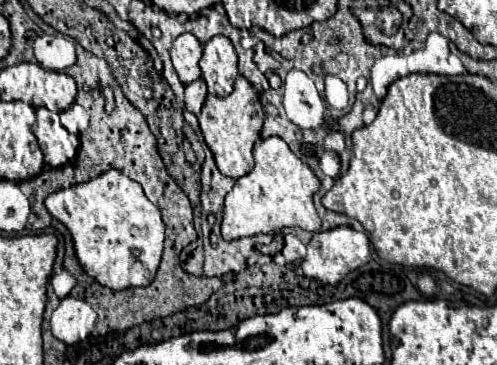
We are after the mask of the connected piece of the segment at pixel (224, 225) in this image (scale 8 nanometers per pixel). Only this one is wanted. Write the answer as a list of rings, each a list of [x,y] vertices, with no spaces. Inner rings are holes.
[[[277,136],[259,140],[253,148],[253,158],[253,170],[237,178],[233,190],[225,198],[220,228],[222,238],[237,240],[255,234],[271,234],[285,226],[299,226],[303,230],[319,232],[321,218],[313,206],[313,194],[319,190],[321,182],[313,170],[291,152],[285,140]]]

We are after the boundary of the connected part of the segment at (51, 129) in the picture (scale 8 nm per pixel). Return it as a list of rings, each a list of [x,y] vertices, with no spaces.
[[[47,108],[37,110],[37,124],[35,124],[35,136],[39,140],[41,152],[45,156],[45,162],[49,166],[65,166],[71,162],[79,148],[79,138],[75,134],[69,134],[61,122],[59,114],[49,112]]]

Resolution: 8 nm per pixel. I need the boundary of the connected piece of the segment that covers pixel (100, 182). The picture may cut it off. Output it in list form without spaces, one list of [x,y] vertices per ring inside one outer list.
[[[109,170],[89,182],[49,194],[45,206],[53,218],[67,226],[79,264],[101,286],[125,290],[147,286],[153,280],[163,255],[165,224],[135,180],[119,170]]]

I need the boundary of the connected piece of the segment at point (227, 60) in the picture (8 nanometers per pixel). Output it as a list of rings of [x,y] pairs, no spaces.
[[[213,36],[203,50],[199,62],[203,80],[207,82],[209,94],[229,96],[233,90],[233,80],[237,78],[237,52],[229,38]]]

